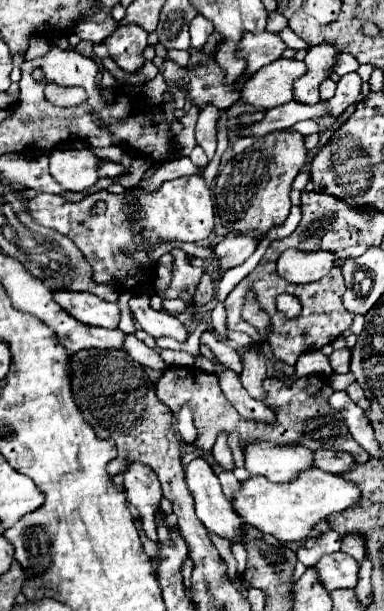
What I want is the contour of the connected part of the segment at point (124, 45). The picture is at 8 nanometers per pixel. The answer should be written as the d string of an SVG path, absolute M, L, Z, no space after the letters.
M126 23L118 25L118 29L104 39L104 45L108 49L108 55L114 59L114 63L126 71L126 73L136 73L144 63L144 49L148 47L148 33L136 25L136 23Z

